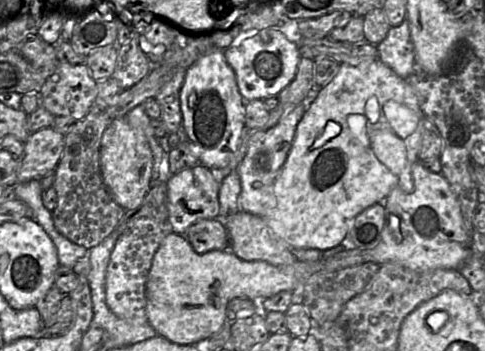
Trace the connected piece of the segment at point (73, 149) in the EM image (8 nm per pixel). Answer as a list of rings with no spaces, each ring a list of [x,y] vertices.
[[[93,106],[85,117],[79,119],[64,135],[64,149],[54,170],[53,187],[57,194],[57,205],[52,211],[54,226],[58,232],[71,242],[91,249],[100,244],[117,227],[126,210],[117,204],[106,189],[100,167],[100,145],[103,132],[112,119],[105,112],[106,108]]]

